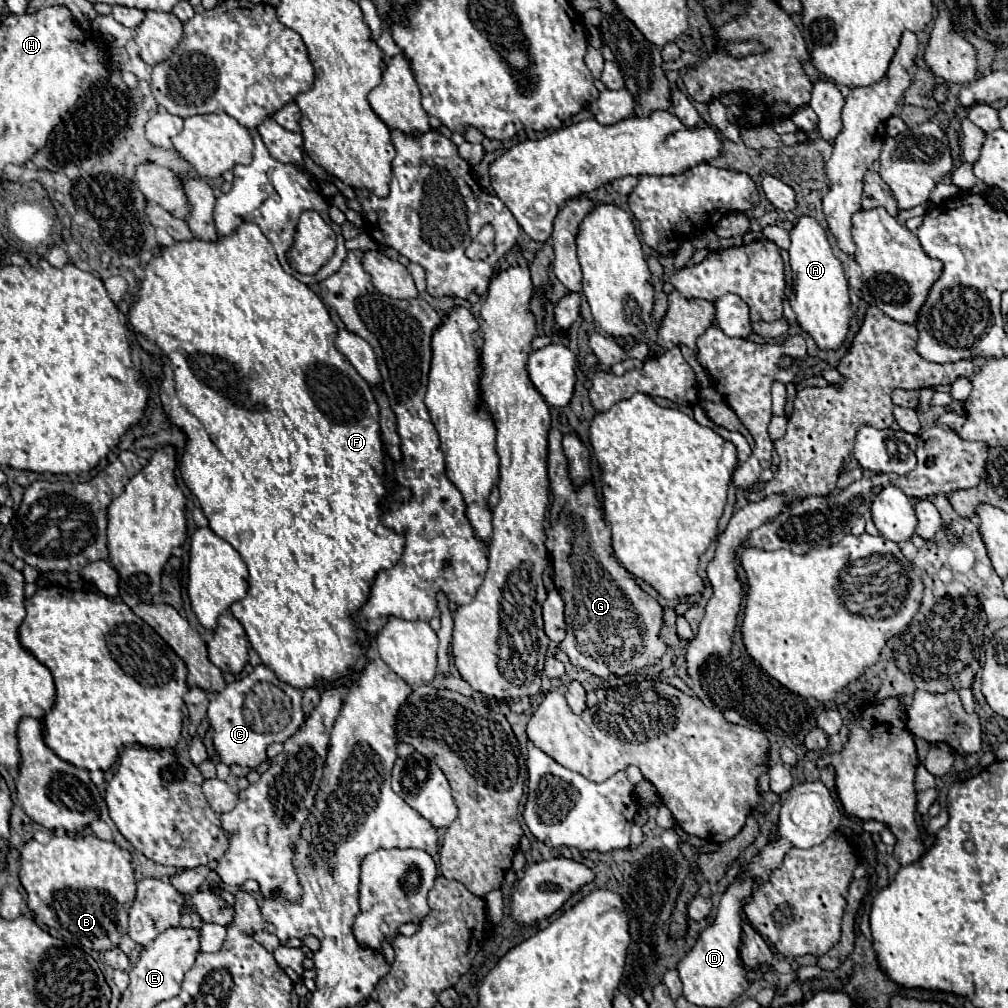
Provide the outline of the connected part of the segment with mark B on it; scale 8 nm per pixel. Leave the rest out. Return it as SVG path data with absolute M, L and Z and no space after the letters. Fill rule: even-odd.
M54 835L46 845L28 841L20 863L20 883L28 891L28 907L40 923L88 951L118 947L122 935L128 933L128 911L136 897L134 869L126 849L92 835Z

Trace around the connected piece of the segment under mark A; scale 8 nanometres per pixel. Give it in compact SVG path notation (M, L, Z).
M800 217L790 231L790 239L792 245L788 253L794 271L794 291L790 297L790 305L796 313L796 321L820 349L836 351L844 343L852 319L848 279L844 277L842 263L834 257L832 247L826 239L826 231L812 217Z

